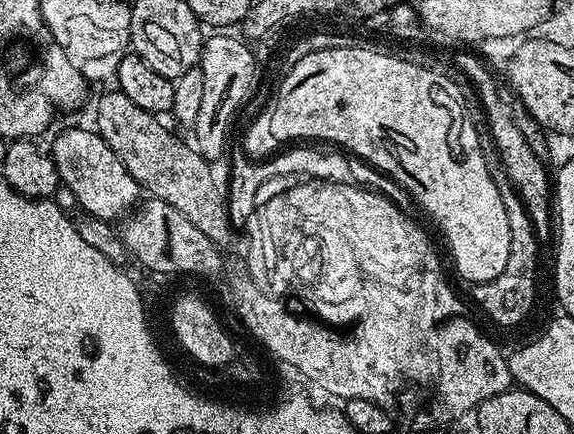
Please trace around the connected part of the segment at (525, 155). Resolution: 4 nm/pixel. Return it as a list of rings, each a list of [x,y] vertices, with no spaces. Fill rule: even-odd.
[[[507,101],[502,104],[502,112],[489,114],[486,121],[494,136],[494,144],[498,148],[502,164],[506,168],[506,174],[510,176],[510,184],[514,184],[514,188],[530,216],[538,242],[544,244],[547,238],[551,239],[554,234],[554,182],[550,177],[550,170],[548,174],[547,168],[544,167],[545,159],[539,158],[534,149],[530,148],[526,137],[518,128],[513,107]]]

